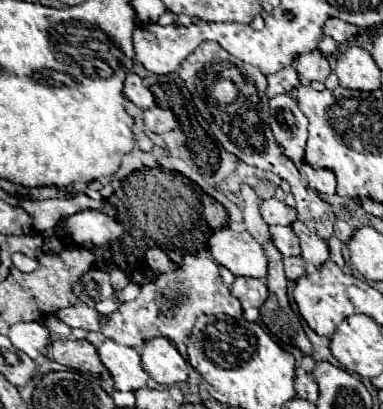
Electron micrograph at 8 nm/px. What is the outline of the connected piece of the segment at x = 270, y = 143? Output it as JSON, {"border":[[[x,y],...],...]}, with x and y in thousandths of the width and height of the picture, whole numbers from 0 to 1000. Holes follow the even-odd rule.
{"border":[[[527,105],[470,159],[465,178],[491,213],[517,276],[543,296],[559,335],[585,355],[585,364],[611,374],[637,399],[689,418],[710,418],[731,438],[752,443],[773,482],[778,535],[799,555],[815,555],[836,584],[856,584],[867,575],[872,516],[825,477],[825,467],[804,457],[804,447],[783,433],[773,403],[736,374],[736,364],[726,364],[726,345],[715,345],[715,325],[705,315],[695,188],[668,164],[590,130],[569,105]],[[621,237],[627,252],[611,252]]]}

